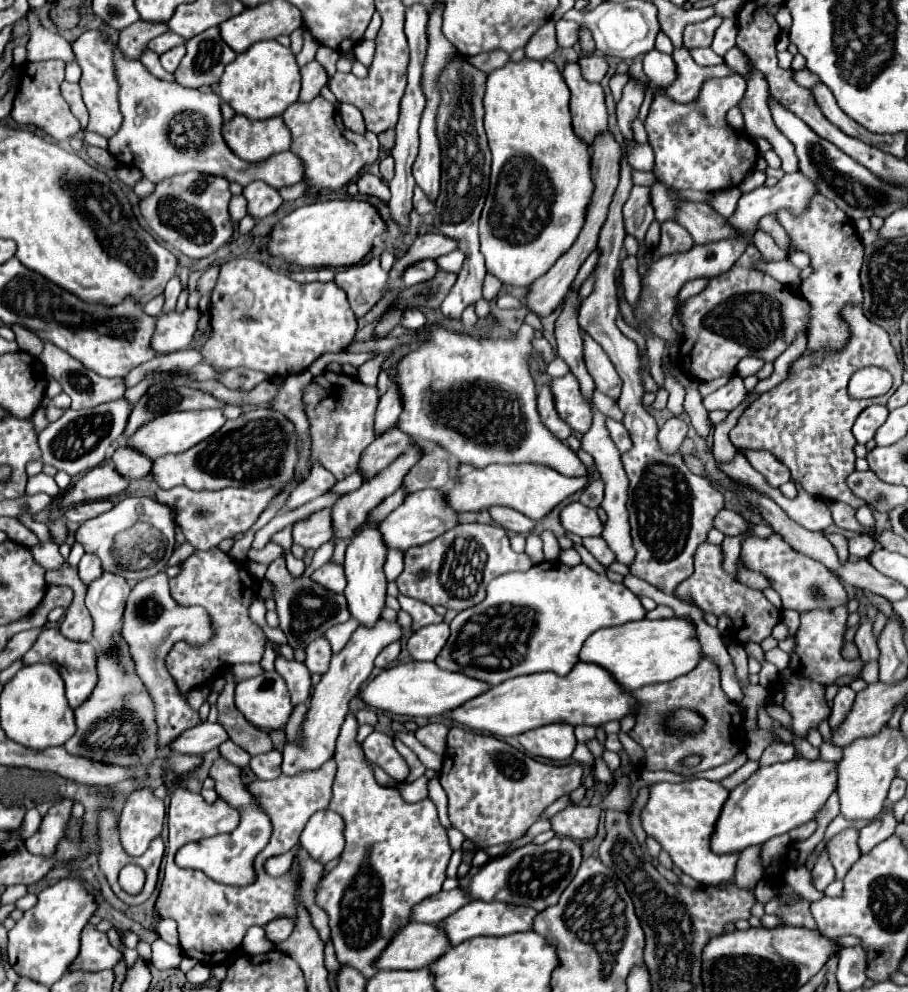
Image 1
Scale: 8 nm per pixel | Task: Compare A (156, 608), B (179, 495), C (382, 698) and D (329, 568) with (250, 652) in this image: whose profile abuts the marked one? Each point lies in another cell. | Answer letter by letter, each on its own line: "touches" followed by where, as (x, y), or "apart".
A: touches (185, 641)
B: touches (206, 550)
C: apart
D: apart

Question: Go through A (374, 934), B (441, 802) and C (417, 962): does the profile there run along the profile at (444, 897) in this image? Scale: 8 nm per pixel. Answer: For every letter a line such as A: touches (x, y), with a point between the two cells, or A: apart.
A: touches (421, 902)
B: apart
C: touches (424, 922)

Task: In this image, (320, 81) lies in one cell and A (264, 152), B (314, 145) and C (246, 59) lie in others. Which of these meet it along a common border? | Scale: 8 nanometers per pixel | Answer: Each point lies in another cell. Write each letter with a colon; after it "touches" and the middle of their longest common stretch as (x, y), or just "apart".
A: apart
B: touches (308, 101)
C: touches (301, 84)

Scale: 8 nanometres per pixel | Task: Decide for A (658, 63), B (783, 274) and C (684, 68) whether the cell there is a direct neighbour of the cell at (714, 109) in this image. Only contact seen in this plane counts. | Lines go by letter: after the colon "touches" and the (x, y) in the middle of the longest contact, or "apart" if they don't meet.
A: touches (652, 102)
B: apart
C: touches (699, 90)

